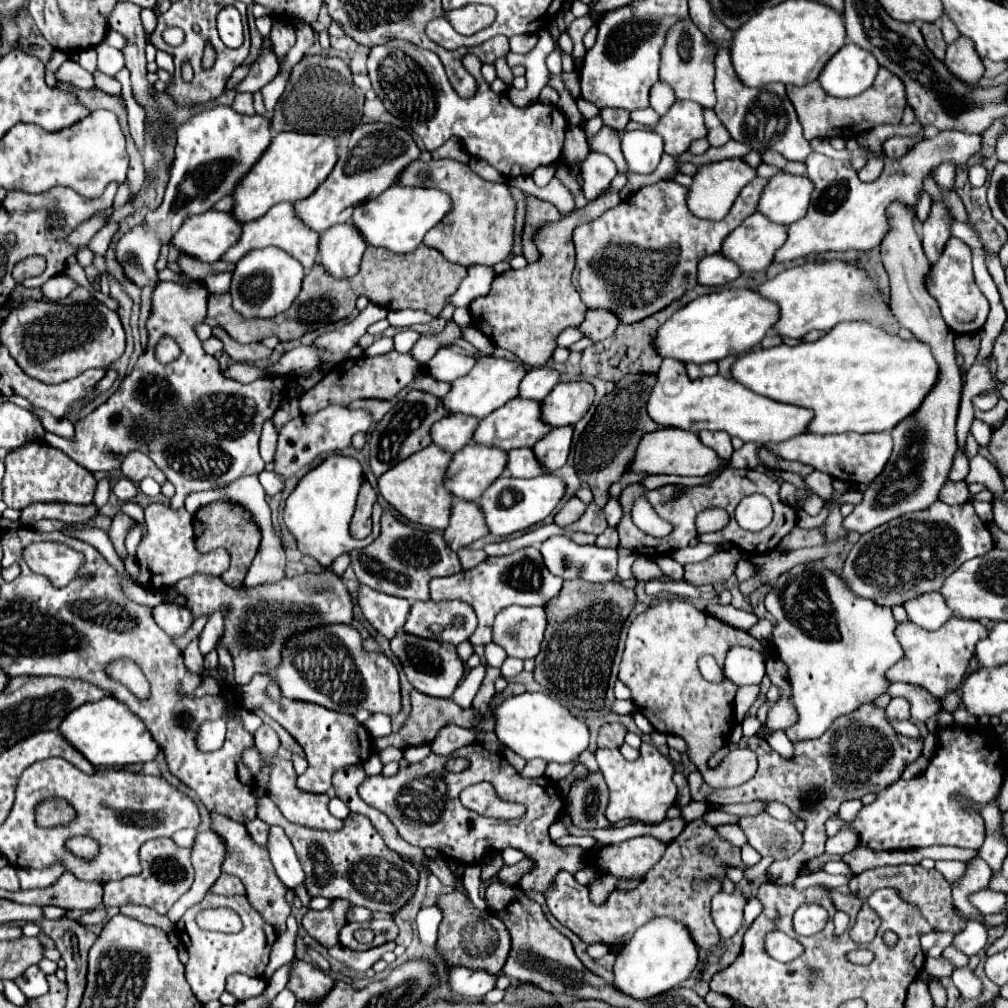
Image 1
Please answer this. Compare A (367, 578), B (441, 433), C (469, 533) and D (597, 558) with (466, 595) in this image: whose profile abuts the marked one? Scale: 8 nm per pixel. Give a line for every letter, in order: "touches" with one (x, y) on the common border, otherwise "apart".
A: touches (439, 576)
B: apart
C: apart
D: touches (554, 574)

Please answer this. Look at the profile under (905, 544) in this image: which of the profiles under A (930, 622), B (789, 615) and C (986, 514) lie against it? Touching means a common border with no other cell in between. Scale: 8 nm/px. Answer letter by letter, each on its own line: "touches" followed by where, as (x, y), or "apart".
A: touches (920, 596)
B: touches (860, 596)
C: touches (976, 513)

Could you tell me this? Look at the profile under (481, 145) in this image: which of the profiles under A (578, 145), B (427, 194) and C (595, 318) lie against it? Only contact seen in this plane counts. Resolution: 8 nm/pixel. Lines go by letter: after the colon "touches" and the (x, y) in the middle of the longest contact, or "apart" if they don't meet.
A: touches (563, 143)
B: apart
C: apart

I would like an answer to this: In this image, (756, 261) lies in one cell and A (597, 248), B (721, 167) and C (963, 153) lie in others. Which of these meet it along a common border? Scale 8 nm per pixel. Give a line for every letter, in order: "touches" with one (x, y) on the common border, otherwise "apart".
A: touches (734, 229)
B: apart
C: touches (781, 245)

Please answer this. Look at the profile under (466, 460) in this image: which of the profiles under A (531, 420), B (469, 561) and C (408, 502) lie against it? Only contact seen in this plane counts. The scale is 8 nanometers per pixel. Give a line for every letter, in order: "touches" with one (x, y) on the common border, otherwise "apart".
A: touches (489, 446)
B: apart
C: touches (443, 480)

